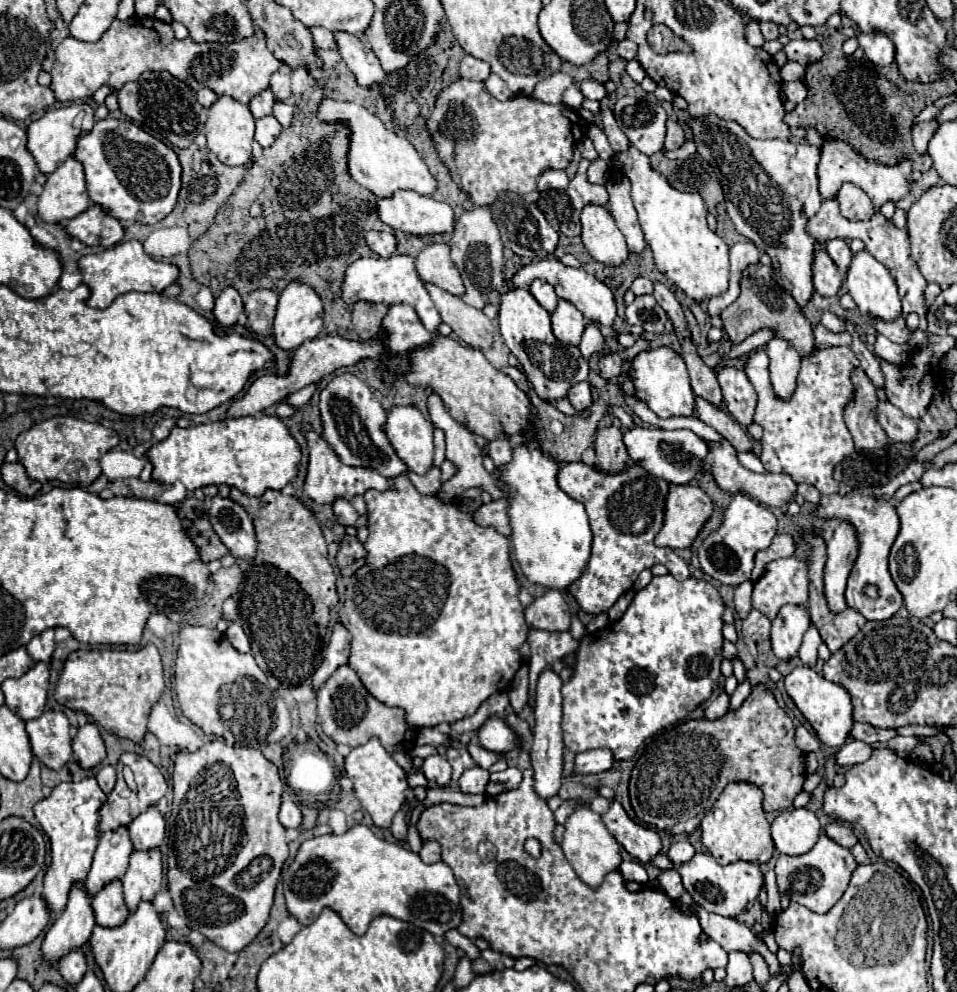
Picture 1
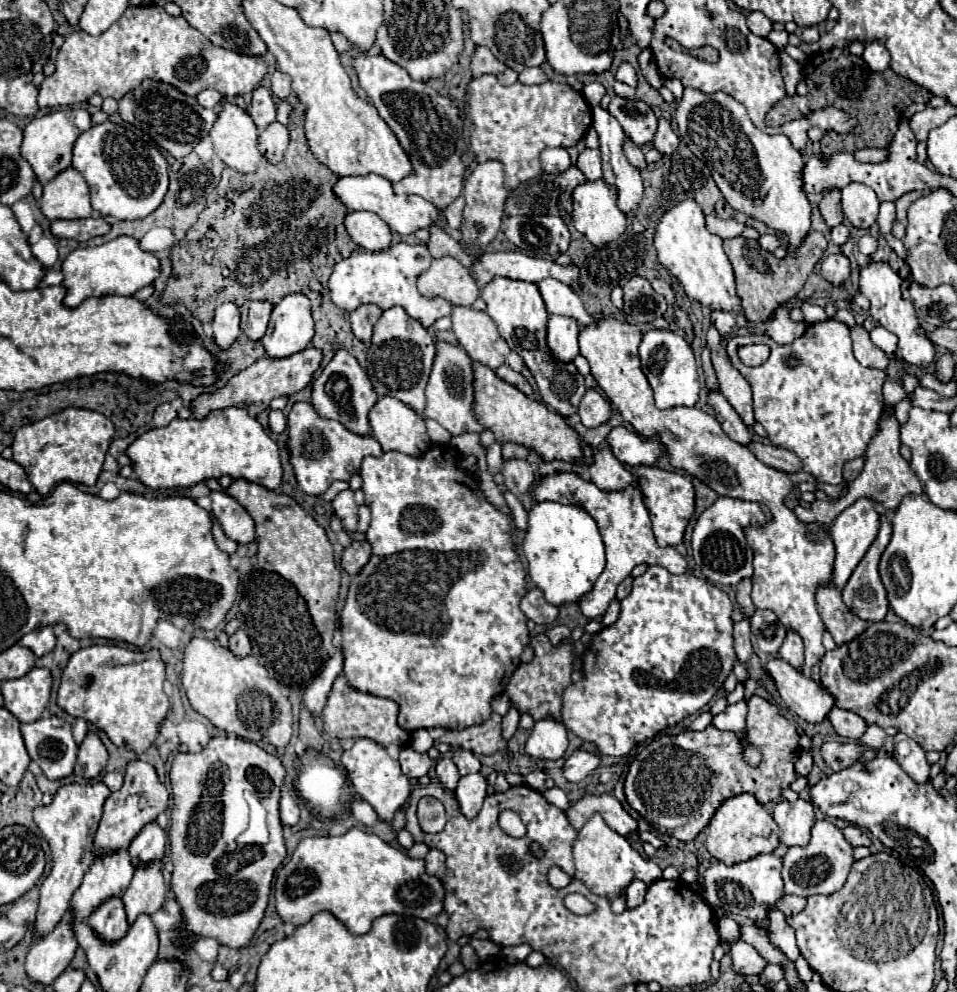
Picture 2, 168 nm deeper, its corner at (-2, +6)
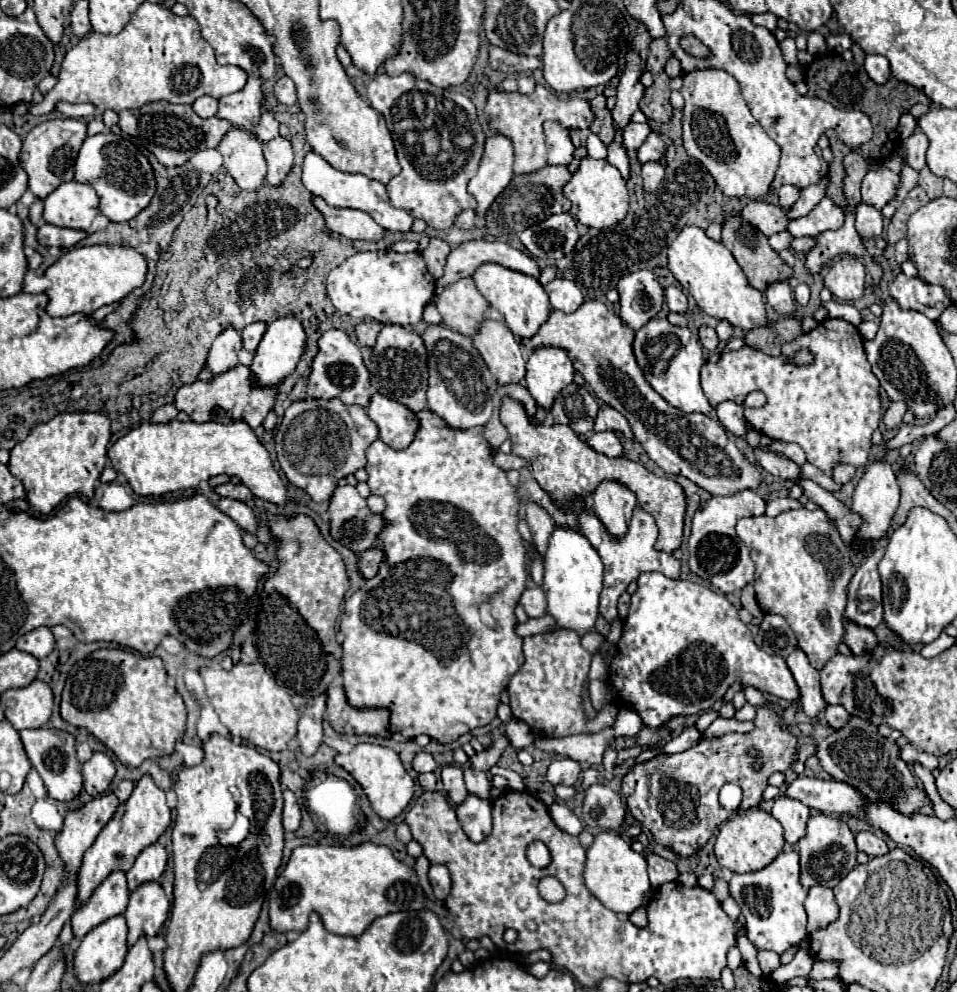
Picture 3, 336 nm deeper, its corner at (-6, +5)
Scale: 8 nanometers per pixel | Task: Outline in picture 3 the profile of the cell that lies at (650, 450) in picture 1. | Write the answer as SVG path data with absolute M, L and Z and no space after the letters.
M605 430L605 432L591 432L587 444L591 448L595 448L597 452L605 454L605 456L625 456L623 444L619 440L619 436L613 430Z

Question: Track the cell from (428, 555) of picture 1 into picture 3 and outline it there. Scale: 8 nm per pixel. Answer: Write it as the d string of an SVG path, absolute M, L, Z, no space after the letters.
M423 410L419 416L419 434L415 442L407 450L391 450L381 440L375 440L367 448L367 474L371 494L377 494L385 500L385 528L379 534L383 544L385 558L379 566L379 574L371 580L365 580L365 586L359 588L351 598L345 600L343 616L341 616L341 632L345 632L343 640L343 686L347 700L359 708L389 708L391 710L391 730L401 734L403 738L417 738L419 734L427 734L439 742L453 742L459 736L471 732L477 726L487 726L497 716L499 696L507 688L509 678L523 666L523 638L515 632L517 616L515 604L525 590L527 580L527 548L523 538L517 532L517 490L507 482L507 476L501 468L493 464L493 454L489 442L483 438L483 426L469 430L453 430L431 410Z

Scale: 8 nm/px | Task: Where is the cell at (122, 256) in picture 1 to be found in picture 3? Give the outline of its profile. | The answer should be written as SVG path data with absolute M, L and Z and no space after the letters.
M81 246L67 250L53 266L47 268L45 276L51 280L47 288L51 316L71 316L77 312L91 314L105 304L123 300L131 290L143 286L147 278L147 260L131 246Z

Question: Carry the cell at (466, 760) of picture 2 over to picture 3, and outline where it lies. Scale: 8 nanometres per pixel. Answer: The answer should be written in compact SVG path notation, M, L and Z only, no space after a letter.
M467 764L467 766L463 766L463 776L465 776L467 790L469 790L471 794L479 794L481 798L489 798L491 782L487 780L487 772L475 770L471 764Z

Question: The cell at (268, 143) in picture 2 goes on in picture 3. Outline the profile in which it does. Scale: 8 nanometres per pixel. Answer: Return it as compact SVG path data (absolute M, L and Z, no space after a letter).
M277 136L263 144L263 154L267 160L267 184L277 186L283 182L287 172L293 166L293 148L291 142L283 136Z

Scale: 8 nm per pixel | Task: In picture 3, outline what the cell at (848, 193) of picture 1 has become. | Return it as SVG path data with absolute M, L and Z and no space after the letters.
M859 204L855 212L855 228L861 238L877 238L883 230L883 214L871 204Z

